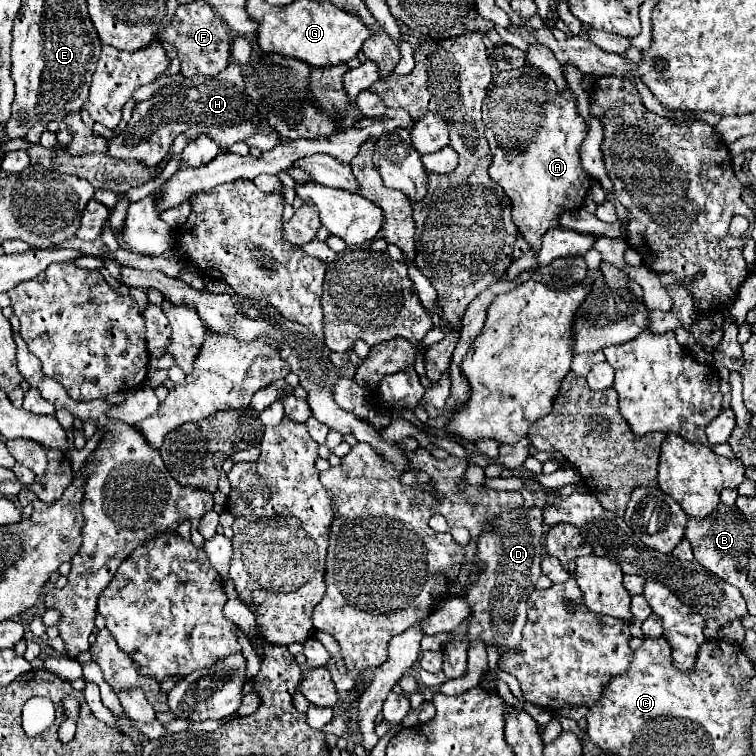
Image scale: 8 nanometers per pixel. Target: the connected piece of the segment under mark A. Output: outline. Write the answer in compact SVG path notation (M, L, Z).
M533 65L503 71L487 89L483 125L493 153L489 175L511 199L513 223L537 255L541 237L549 229L559 227L561 213L583 205L591 185L579 159L587 127L577 115L575 95L573 91L559 95L555 83L547 75L539 75L539 69Z

